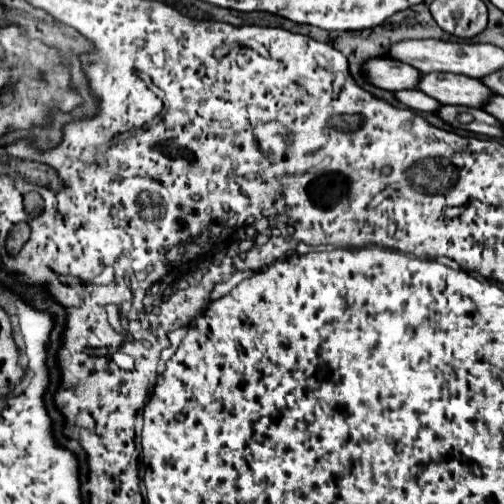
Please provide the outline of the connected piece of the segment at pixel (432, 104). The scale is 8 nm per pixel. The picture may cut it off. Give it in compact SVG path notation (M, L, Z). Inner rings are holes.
M416 88L414 90L400 90L400 92L396 92L396 98L402 104L406 104L408 108L418 110L418 112L436 112L436 110L442 108L442 104L436 98L424 94L424 92L416 90Z

